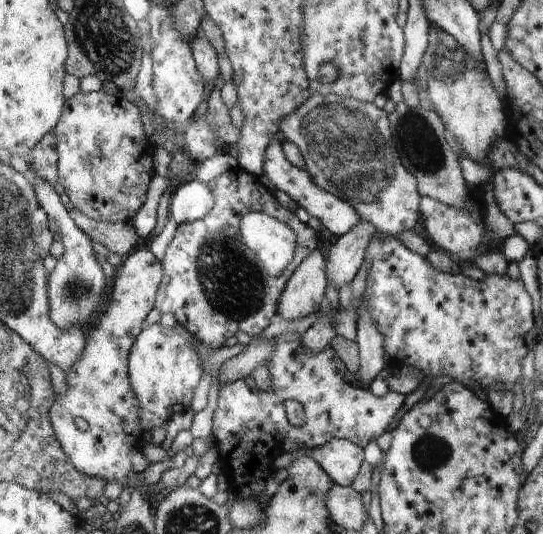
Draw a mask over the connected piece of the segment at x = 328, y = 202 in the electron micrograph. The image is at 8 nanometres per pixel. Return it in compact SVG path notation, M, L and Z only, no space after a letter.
M273 138L267 148L267 152L265 152L264 159L264 175L275 185L275 189L279 189L292 197L301 208L307 211L309 216L318 218L331 234L343 236L359 222L360 215L357 214L356 209L351 204L330 191L323 190L320 186L317 186L307 171L298 169L289 162L282 150L281 138Z

